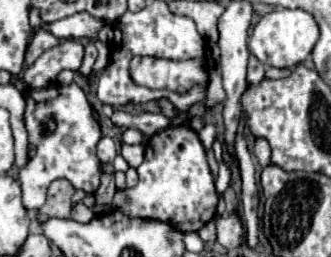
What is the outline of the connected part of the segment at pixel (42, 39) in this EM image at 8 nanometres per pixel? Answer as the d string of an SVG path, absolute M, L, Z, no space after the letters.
M42 25L42 27L36 31L36 35L34 35L34 39L32 39L32 43L30 43L28 51L26 51L26 65L32 65L46 49L50 49L50 47L54 47L54 45L58 45L58 43L60 43L60 39L54 37L50 31L46 31L44 25Z

